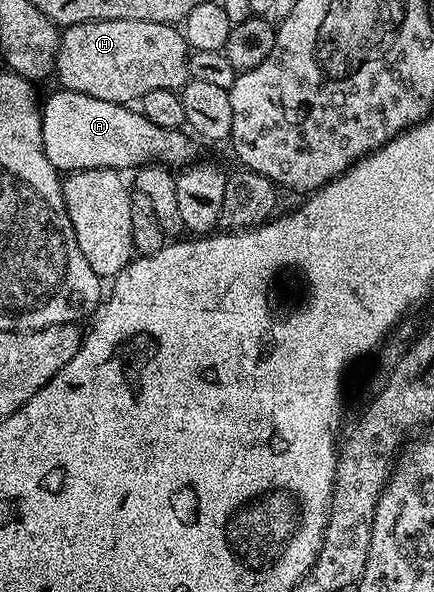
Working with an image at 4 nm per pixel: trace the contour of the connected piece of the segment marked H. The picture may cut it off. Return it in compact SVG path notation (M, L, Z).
M137 20L82 22L61 31L54 76L60 79L61 89L132 106L150 90L175 92L183 88L190 79L189 51L183 31L171 24Z

